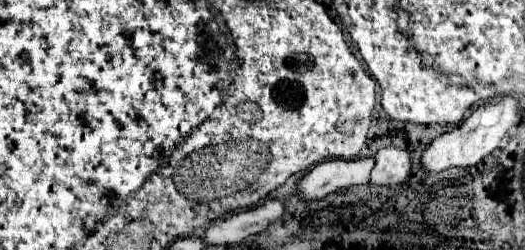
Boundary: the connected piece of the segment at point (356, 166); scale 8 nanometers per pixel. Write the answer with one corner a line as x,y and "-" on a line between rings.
374,157
364,159
330,159
316,165
300,183
298,197
304,201
322,199
328,193
334,193
352,185
366,185
370,179
370,171
374,167

